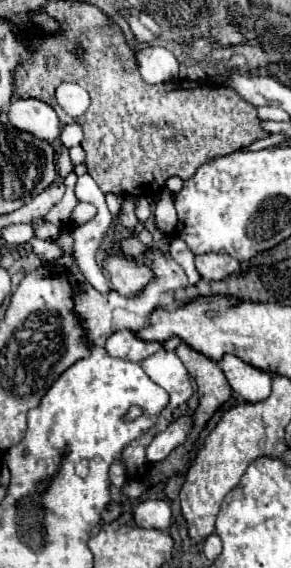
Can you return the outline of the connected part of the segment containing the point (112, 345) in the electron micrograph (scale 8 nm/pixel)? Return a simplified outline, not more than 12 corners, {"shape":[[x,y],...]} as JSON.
{"shape":[[133,330],[115,332],[105,342],[111,356],[131,362],[153,356],[159,342],[145,342]]}

